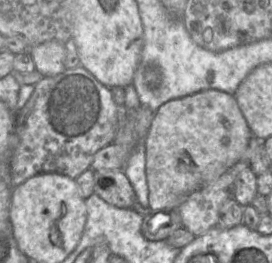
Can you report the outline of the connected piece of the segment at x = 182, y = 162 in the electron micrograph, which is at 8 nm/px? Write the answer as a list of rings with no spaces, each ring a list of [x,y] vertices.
[[[208,89],[163,104],[146,136],[149,209],[175,211],[190,194],[239,162],[253,134],[234,95]]]

